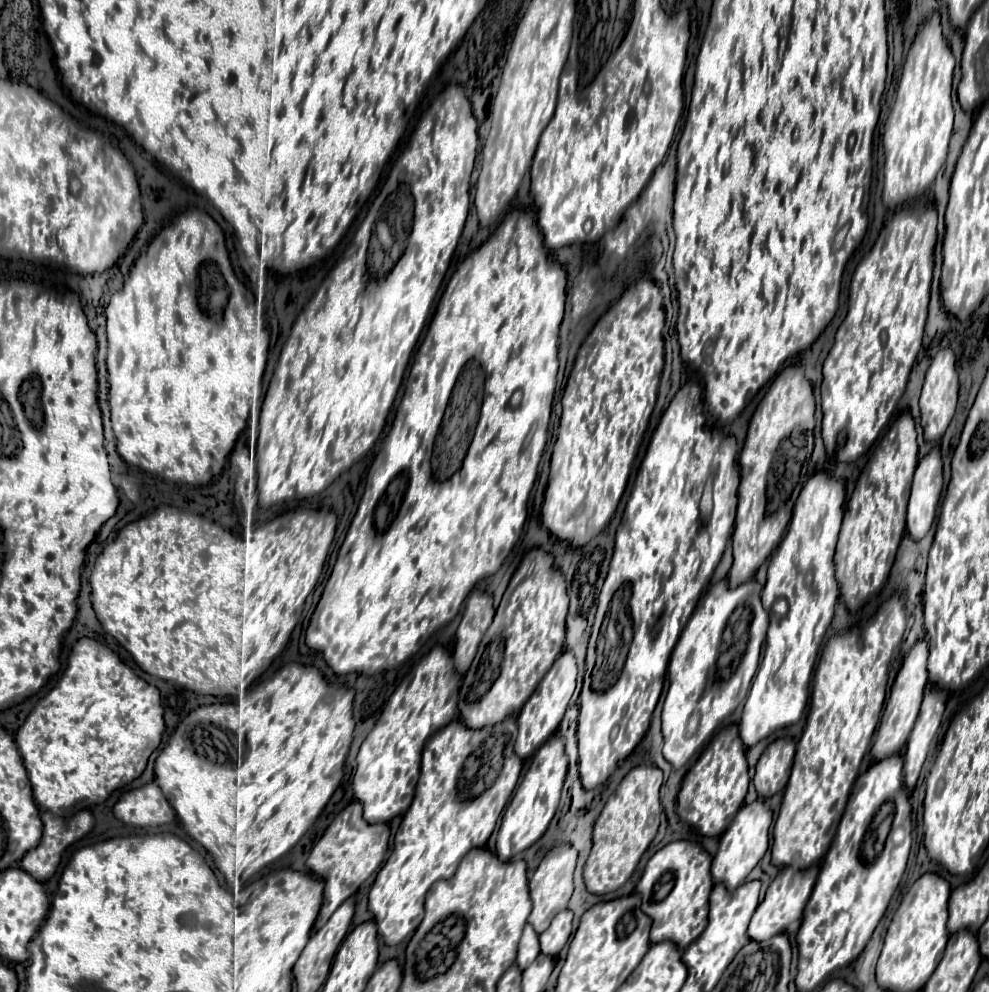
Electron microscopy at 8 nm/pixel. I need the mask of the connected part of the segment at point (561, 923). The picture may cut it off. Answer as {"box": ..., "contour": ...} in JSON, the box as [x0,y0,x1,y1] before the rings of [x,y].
{"box":[540,909,574,957],"contour":[[[568,909],[558,913],[558,917],[554,917],[550,927],[540,935],[540,947],[544,955],[556,957],[562,951],[562,947],[568,943],[572,933],[572,917],[574,915]]]}

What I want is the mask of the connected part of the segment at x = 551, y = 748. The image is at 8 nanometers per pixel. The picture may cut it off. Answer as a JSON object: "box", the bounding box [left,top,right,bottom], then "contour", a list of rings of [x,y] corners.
{"box":[496,733,568,861],"contour":[[[556,733],[532,757],[532,765],[526,771],[522,783],[516,787],[512,801],[510,801],[510,805],[502,817],[504,827],[500,825],[498,839],[496,839],[496,851],[498,851],[500,861],[510,861],[514,855],[526,851],[530,845],[534,845],[544,835],[544,831],[548,829],[548,825],[554,817],[554,811],[558,807],[566,769],[568,769],[568,757],[564,753],[564,741]]]}

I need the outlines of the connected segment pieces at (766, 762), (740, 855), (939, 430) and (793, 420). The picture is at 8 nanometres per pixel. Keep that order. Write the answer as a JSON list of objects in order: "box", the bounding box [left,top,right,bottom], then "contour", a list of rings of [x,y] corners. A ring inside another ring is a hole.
[{"box":[754,739,796,799],"contour":[[[776,739],[772,745],[766,747],[754,775],[754,787],[760,797],[768,799],[784,791],[790,777],[794,751],[796,743],[792,739]]]},{"box":[712,799,772,891],"contour":[[[758,799],[752,805],[744,805],[736,813],[732,825],[720,837],[720,847],[718,847],[718,853],[712,861],[712,879],[716,883],[724,883],[726,889],[734,891],[746,881],[750,871],[760,863],[764,853],[768,851],[770,823],[772,823],[772,813],[770,813],[770,809],[766,807],[766,803],[762,799]]]},{"box":[920,349,958,441],"contour":[[[942,349],[934,359],[926,373],[922,395],[920,395],[920,411],[922,411],[922,429],[924,439],[938,441],[948,429],[958,403],[958,373],[956,373],[956,357],[952,349]]]},{"box":[730,365,814,587],"contour":[[[800,365],[784,369],[766,391],[756,413],[750,419],[744,449],[740,453],[740,489],[738,489],[738,515],[736,529],[732,535],[734,565],[730,569],[730,587],[738,587],[750,581],[758,567],[768,559],[768,555],[778,547],[786,525],[790,521],[790,511],[802,489],[802,465],[804,465],[804,445],[814,445],[814,395],[812,385],[804,377]],[[788,439],[788,473],[772,473],[774,453],[780,443]]]}]

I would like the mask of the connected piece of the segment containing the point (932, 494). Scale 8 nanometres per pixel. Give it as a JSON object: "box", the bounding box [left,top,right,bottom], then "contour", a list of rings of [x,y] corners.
{"box":[908,449,942,541],"contour":[[[932,449],[920,459],[908,501],[908,537],[920,541],[936,519],[936,507],[942,495],[942,459],[940,451]]]}

